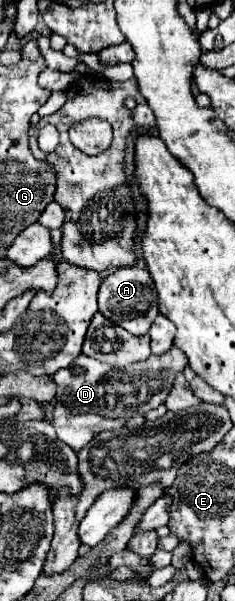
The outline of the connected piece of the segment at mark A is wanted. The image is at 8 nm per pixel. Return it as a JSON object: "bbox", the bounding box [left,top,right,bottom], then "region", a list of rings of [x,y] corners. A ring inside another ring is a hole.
{"bbox":[99,266,159,334],"region":[[[131,266],[113,270],[99,288],[99,312],[107,316],[111,322],[123,326],[131,334],[147,334],[155,316],[159,314],[157,308],[157,290],[153,288],[153,278],[149,270]]]}

